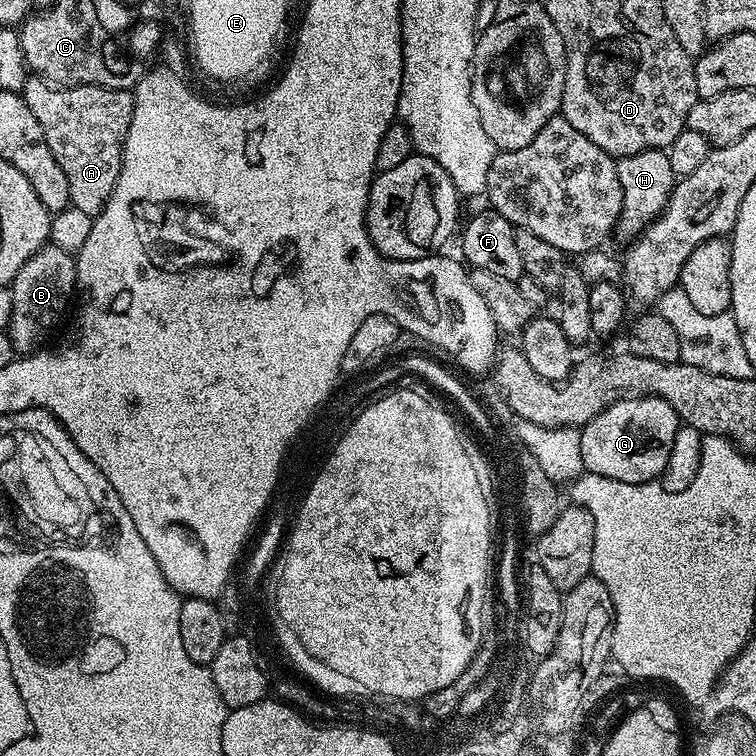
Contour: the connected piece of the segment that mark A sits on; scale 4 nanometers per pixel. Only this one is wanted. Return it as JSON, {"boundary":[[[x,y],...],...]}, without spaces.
{"boundary":[[[29,75],[23,90],[26,106],[38,118],[44,131],[46,146],[50,146],[50,154],[62,166],[62,174],[66,174],[66,186],[70,186],[71,207],[82,210],[82,214],[96,217],[110,198],[114,186],[118,182],[120,160],[124,157],[124,139],[130,126],[134,96],[131,91],[124,92],[123,87],[99,88],[96,84],[80,84],[77,88],[50,86],[48,81],[39,76]]]}

